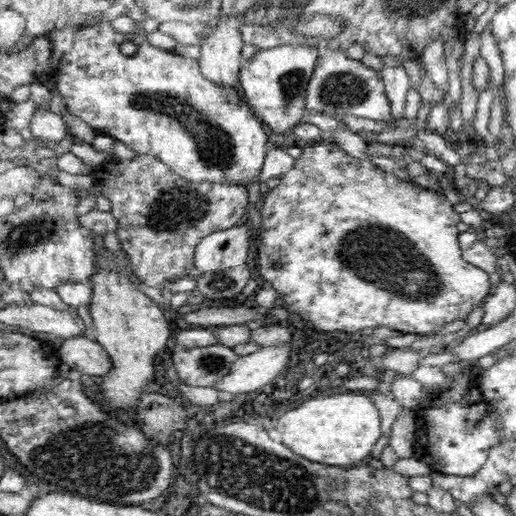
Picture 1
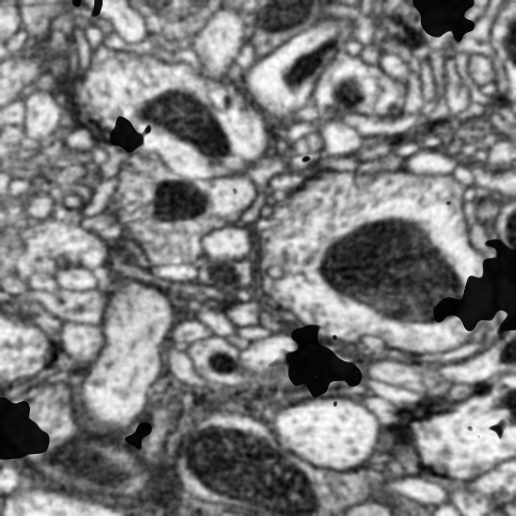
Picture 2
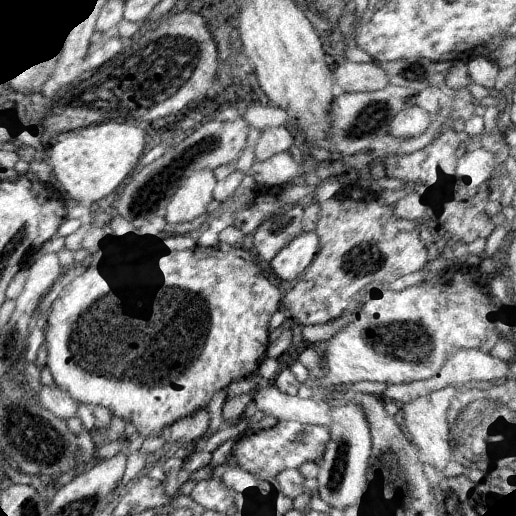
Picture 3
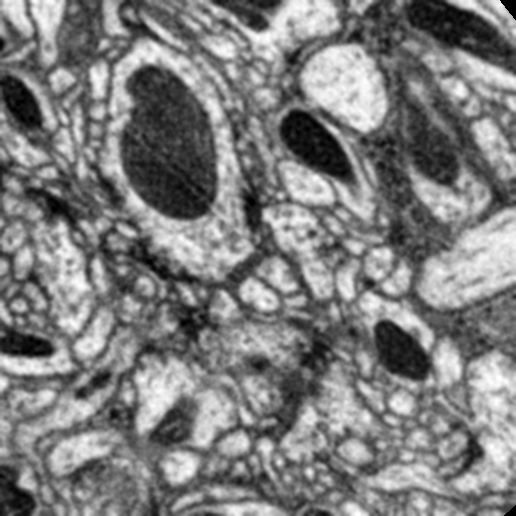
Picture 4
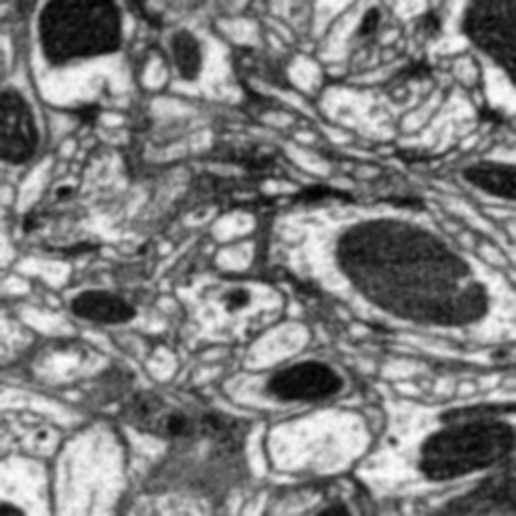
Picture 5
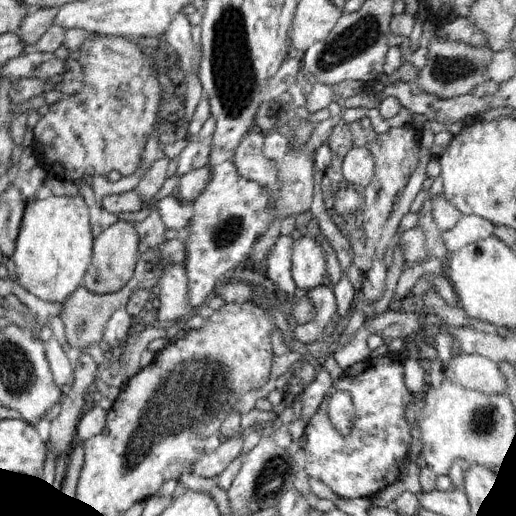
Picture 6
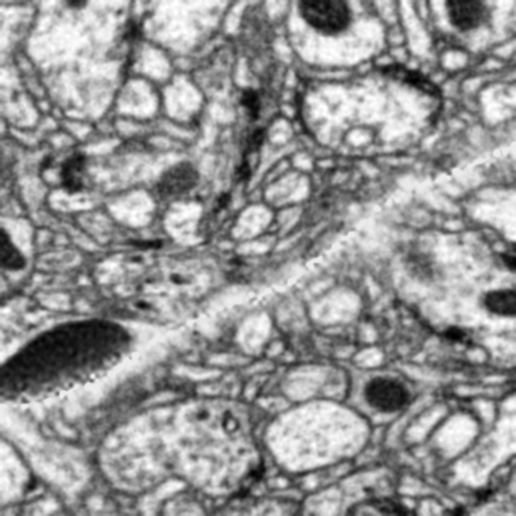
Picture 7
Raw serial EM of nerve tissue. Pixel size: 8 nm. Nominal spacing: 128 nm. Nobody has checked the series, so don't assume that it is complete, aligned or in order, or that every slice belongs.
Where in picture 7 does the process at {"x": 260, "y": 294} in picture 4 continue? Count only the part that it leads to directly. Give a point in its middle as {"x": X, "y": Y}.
{"x": 253, "y": 221}

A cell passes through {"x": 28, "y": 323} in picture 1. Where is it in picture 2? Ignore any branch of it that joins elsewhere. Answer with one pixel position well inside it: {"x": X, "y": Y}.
{"x": 88, "y": 307}

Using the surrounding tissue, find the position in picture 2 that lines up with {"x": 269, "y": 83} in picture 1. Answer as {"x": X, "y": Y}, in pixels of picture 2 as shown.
{"x": 271, "y": 88}

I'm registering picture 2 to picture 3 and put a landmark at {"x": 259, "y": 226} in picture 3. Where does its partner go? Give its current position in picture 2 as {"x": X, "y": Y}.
{"x": 238, "y": 285}

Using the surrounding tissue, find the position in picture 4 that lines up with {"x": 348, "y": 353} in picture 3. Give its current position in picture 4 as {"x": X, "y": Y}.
{"x": 170, "y": 362}

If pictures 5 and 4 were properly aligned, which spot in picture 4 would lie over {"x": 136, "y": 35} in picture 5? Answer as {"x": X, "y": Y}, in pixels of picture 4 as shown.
{"x": 174, "y": 495}

